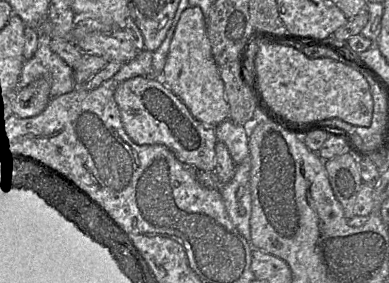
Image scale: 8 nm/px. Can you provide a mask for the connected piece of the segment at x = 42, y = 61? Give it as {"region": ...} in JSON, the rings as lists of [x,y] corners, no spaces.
{"region":[[[39,34],[36,52],[32,58],[25,61],[21,69],[19,89],[41,77],[50,82],[52,98],[69,93],[77,87],[73,68],[51,50],[51,40],[50,36]]]}

